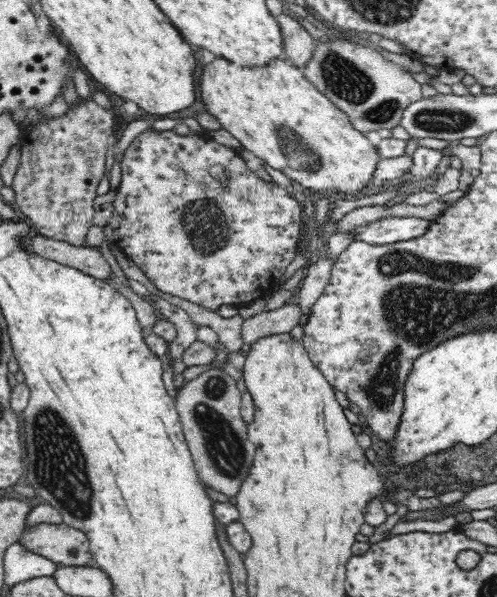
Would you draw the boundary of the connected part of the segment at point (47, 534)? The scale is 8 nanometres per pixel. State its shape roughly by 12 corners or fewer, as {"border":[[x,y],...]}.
{"border":[[63,522],[25,526],[17,543],[89,567],[87,535]]}

